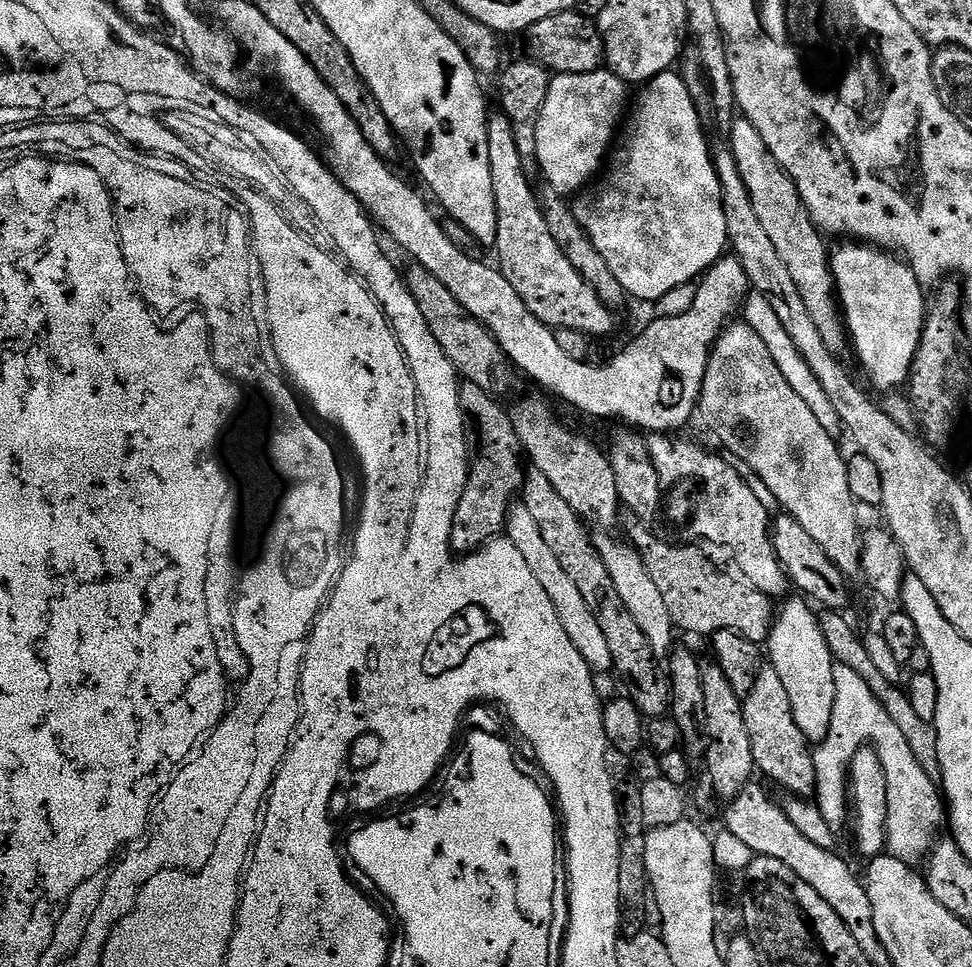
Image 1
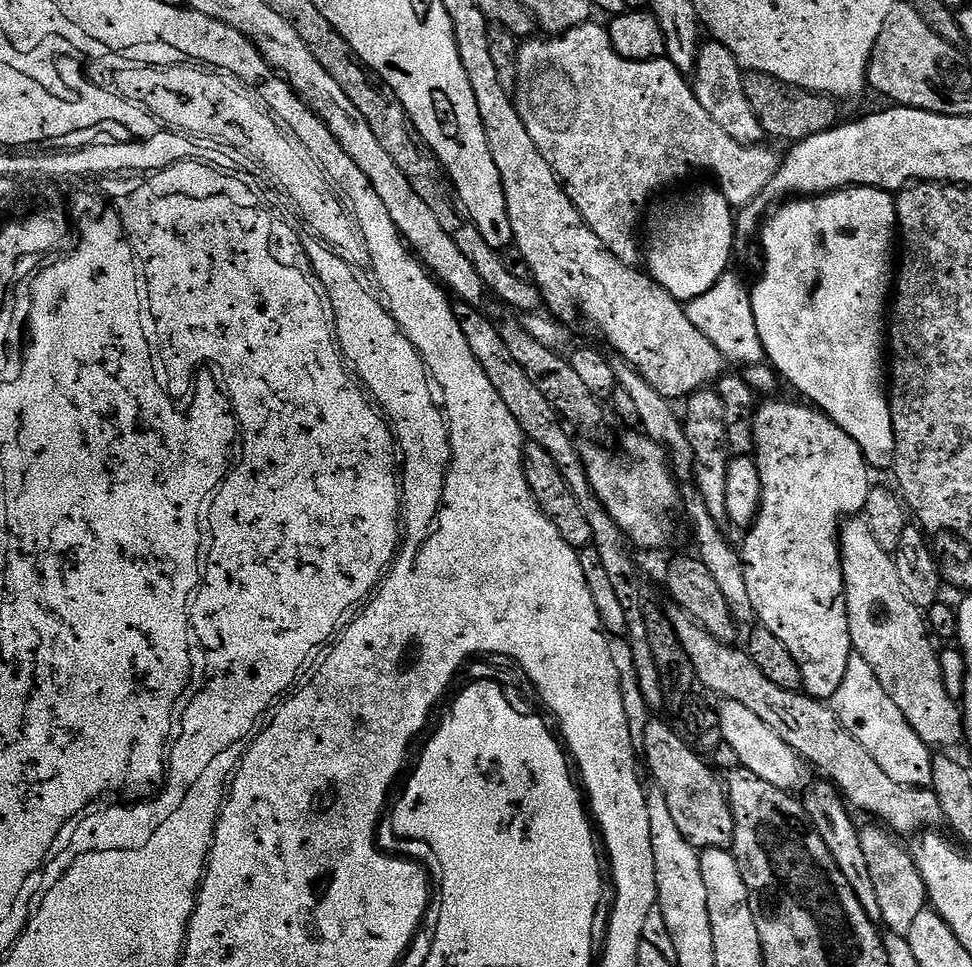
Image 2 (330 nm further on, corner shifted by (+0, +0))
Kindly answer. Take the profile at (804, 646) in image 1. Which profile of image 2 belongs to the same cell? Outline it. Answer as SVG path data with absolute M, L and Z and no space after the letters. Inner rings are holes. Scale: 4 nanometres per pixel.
M772 398L764 402L761 408L759 405L755 409L752 418L753 442L755 444L754 459L758 470L761 472L761 502L760 511L756 516L756 520L752 523L752 527L747 529L745 536L748 537L744 540L744 548L742 547L742 559L746 572L746 590L750 590L750 602L754 602L756 620L763 628L770 630L770 634L774 634L774 638L778 638L778 642L782 642L782 646L786 646L786 650L790 650L794 662L798 662L804 679L803 691L816 700L828 702L831 701L834 694L838 694L838 686L842 686L842 678L846 678L846 666L854 655L854 649L850 638L848 611L846 610L846 598L844 597L840 549L836 546L832 546L832 548L808 548L808 532L835 533L843 521L859 517L864 506L864 500L870 495L874 487L873 473L869 469L864 457L864 451L858 446L858 442L854 442L854 438L850 438L850 434L846 434L846 430L842 430L833 420L829 420L825 412L804 402L791 404L788 400L776 399Z

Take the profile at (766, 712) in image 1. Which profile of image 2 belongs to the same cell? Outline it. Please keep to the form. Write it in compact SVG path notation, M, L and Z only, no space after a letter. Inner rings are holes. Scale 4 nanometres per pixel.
M827 782L819 783L814 785L805 796L802 796L808 823L816 829L822 842L826 842L830 854L838 862L838 870L842 870L842 878L846 878L846 882L850 882L850 890L858 894L858 902L862 902L862 910L866 910L871 920L880 922L882 921L882 909L879 908L878 898L874 895L874 882L870 879L870 870L866 870L866 858L862 855L862 842L858 827L856 828L855 822L848 817L849 809L840 793Z

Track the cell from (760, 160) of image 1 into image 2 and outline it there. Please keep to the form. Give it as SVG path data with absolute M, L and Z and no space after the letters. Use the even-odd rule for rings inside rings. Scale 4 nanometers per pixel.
M713 39L701 43L696 71L690 83L698 102L702 102L702 110L706 110L706 114L710 114L710 118L714 118L714 122L718 122L718 126L722 126L722 130L726 130L726 134L734 138L734 142L756 146L763 141L760 139L765 139L766 133L760 124L758 114L754 114L750 98L746 98L744 77L745 73L740 63L726 46Z

